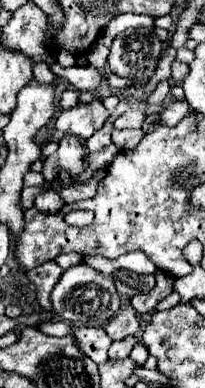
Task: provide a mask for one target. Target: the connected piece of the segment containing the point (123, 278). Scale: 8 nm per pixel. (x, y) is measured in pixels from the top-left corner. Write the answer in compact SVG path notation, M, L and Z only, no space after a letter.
M116 269L112 277L122 297L134 297L138 293L148 293L154 287L154 275L138 275L128 269Z

